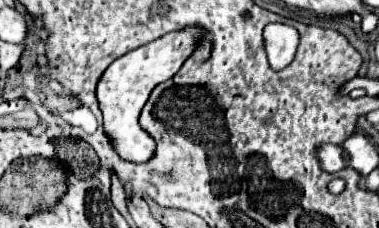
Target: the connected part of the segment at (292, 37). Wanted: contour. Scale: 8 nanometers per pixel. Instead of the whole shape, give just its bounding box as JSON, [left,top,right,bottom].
[264,24,298,70]

